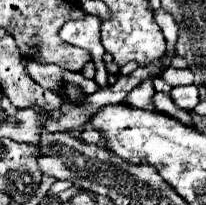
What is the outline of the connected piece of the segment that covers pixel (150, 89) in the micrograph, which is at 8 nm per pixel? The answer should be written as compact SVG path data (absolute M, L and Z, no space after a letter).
M148 78L148 80L144 80L138 88L134 88L134 90L126 96L124 104L128 102L128 106L132 106L132 108L142 108L142 110L154 112L154 110L156 110L154 104L152 104L154 92L156 92L156 90L154 90L154 84L152 84L152 78Z

